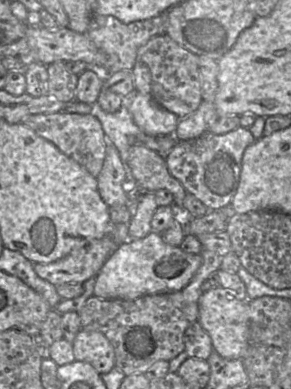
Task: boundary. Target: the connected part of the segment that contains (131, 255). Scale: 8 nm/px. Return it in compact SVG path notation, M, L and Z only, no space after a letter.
M151 231L142 239L129 239L119 245L109 256L96 275L93 295L101 299L136 300L150 294L177 292L193 279L199 266L201 266L201 262L202 257L200 254L187 253L179 246L171 246L162 239L161 234Z

